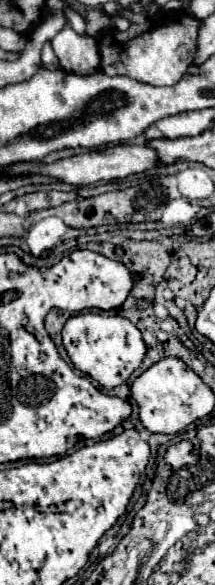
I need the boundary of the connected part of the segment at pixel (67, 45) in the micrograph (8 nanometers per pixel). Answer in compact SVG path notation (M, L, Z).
M64 27L52 39L52 47L62 69L78 75L90 75L98 71L96 67L100 65L100 55L94 37L80 37L72 31L72 27Z

